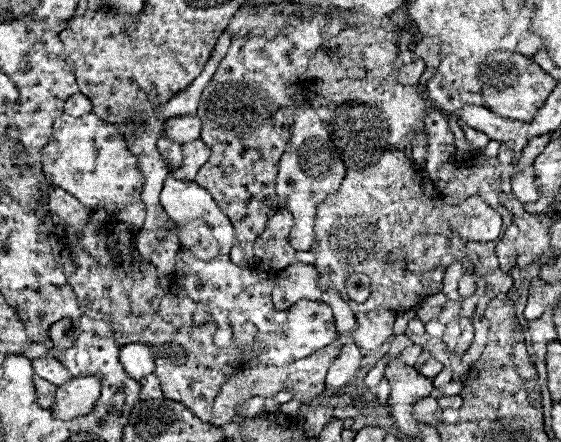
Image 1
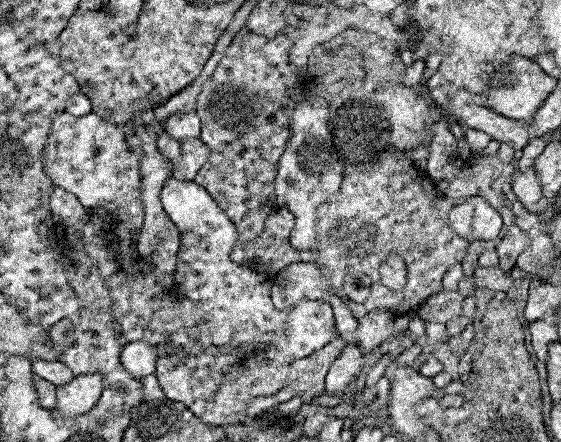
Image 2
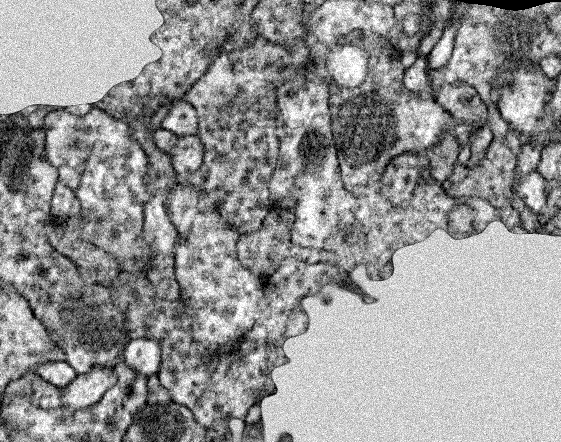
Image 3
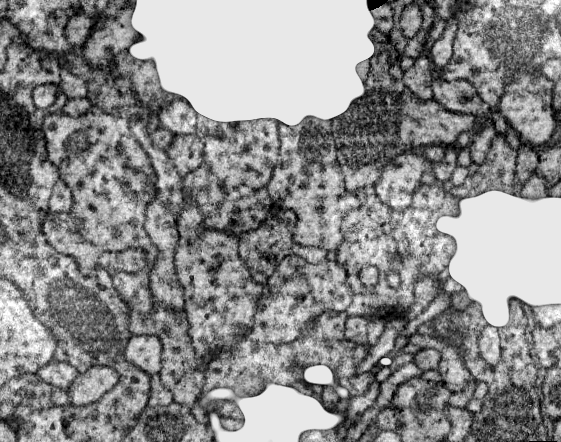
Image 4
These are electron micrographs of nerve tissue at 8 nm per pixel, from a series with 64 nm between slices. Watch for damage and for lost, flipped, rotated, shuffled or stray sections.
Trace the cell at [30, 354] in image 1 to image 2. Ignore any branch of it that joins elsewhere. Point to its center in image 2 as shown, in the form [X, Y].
[42, 351]

